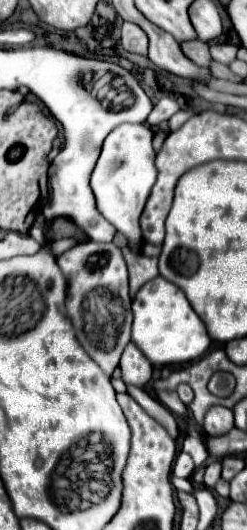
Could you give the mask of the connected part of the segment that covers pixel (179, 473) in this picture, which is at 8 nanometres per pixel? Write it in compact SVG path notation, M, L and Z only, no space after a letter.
M183 451L177 455L174 464L173 475L175 475L175 477L185 477L185 479L189 479L191 473L193 473L193 469L195 469L193 459L191 459L187 453L183 453Z

